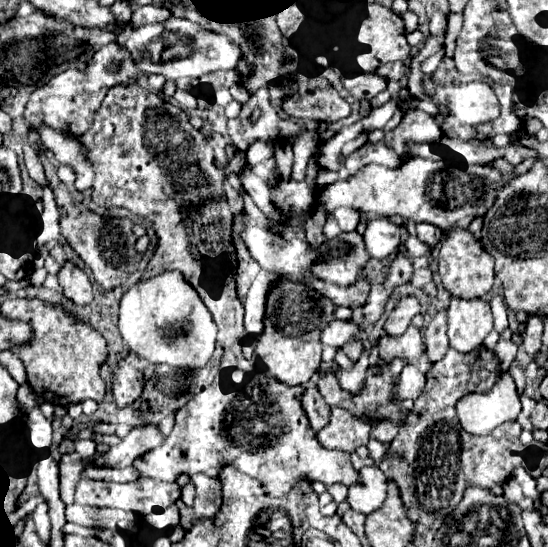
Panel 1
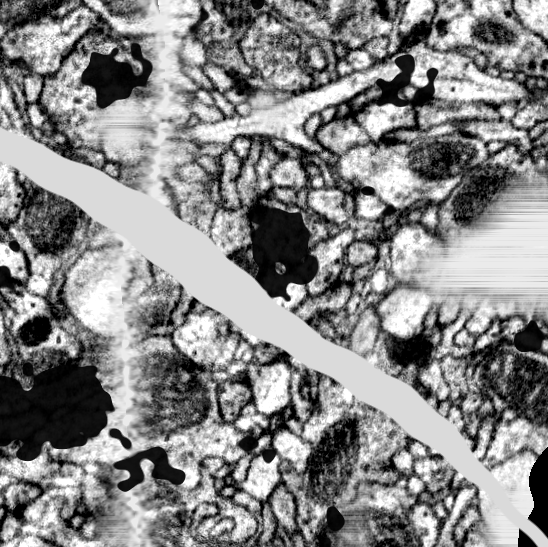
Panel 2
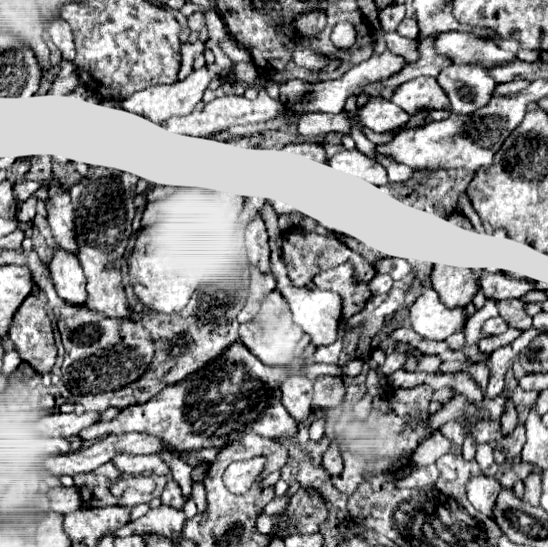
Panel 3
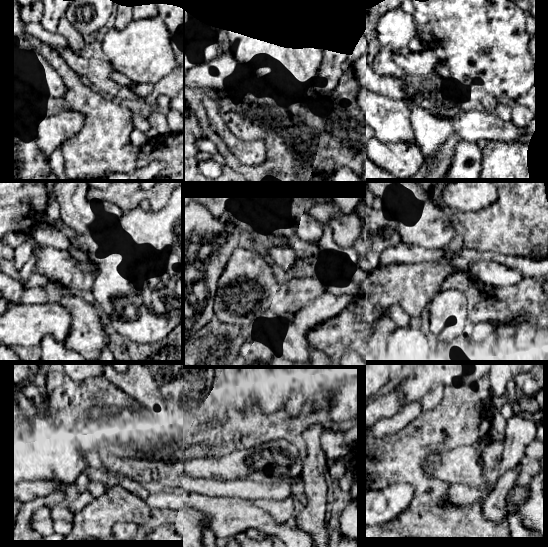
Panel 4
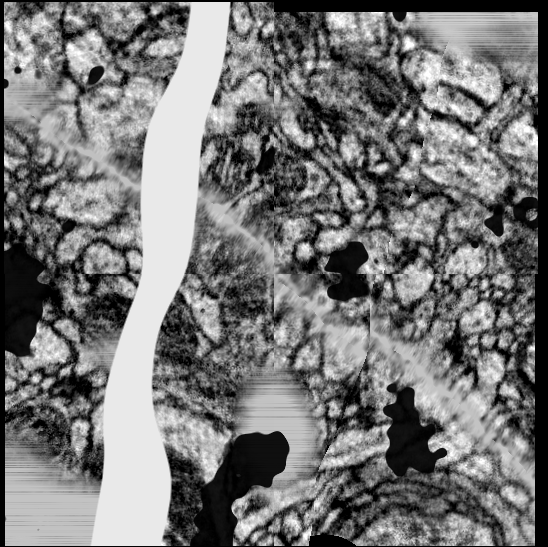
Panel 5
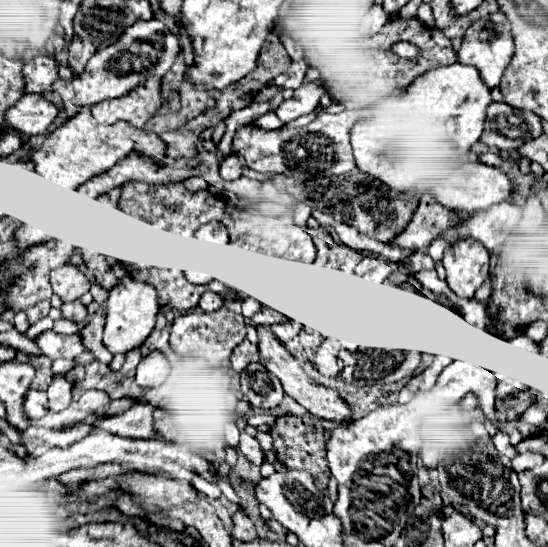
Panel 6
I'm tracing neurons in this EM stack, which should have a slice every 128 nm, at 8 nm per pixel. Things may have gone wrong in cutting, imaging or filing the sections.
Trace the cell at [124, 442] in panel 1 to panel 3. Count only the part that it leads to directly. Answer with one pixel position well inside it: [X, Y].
[54, 426]

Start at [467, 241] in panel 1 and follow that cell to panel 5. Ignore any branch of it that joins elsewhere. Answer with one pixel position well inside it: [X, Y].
[467, 263]

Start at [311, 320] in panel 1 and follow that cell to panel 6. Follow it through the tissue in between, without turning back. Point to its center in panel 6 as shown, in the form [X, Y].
[320, 402]

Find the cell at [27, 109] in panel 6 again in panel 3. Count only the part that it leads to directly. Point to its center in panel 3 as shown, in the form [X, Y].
[464, 142]

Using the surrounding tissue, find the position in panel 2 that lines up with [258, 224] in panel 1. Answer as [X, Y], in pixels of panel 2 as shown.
[218, 168]

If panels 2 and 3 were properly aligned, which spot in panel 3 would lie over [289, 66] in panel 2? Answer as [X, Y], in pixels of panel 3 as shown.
[316, 42]

